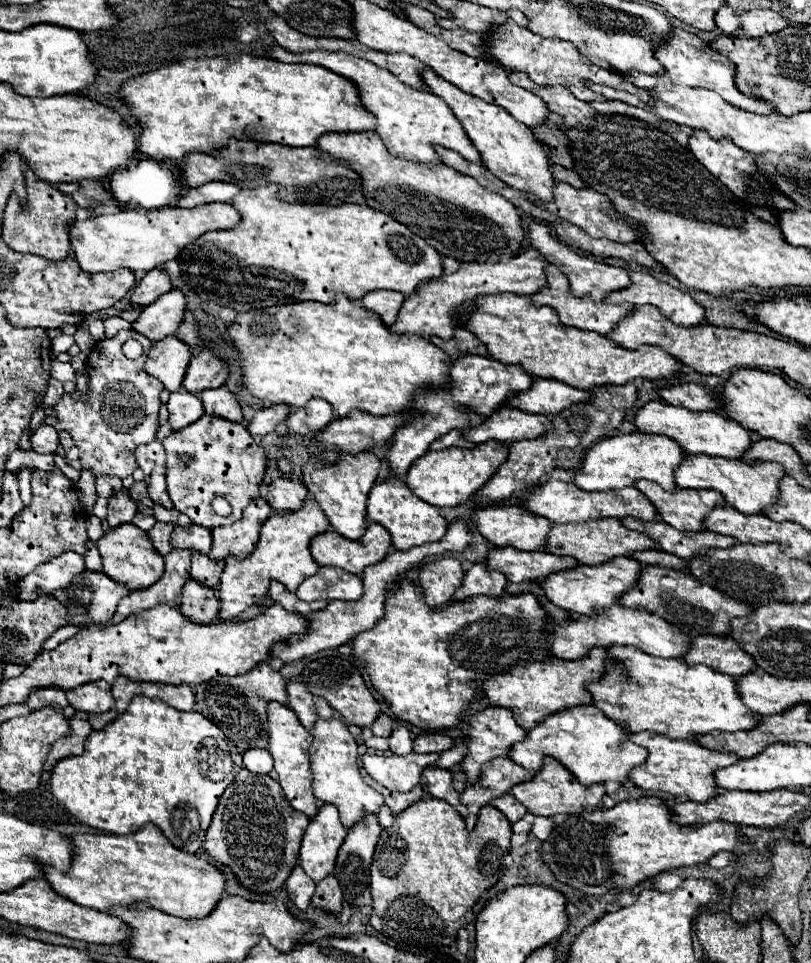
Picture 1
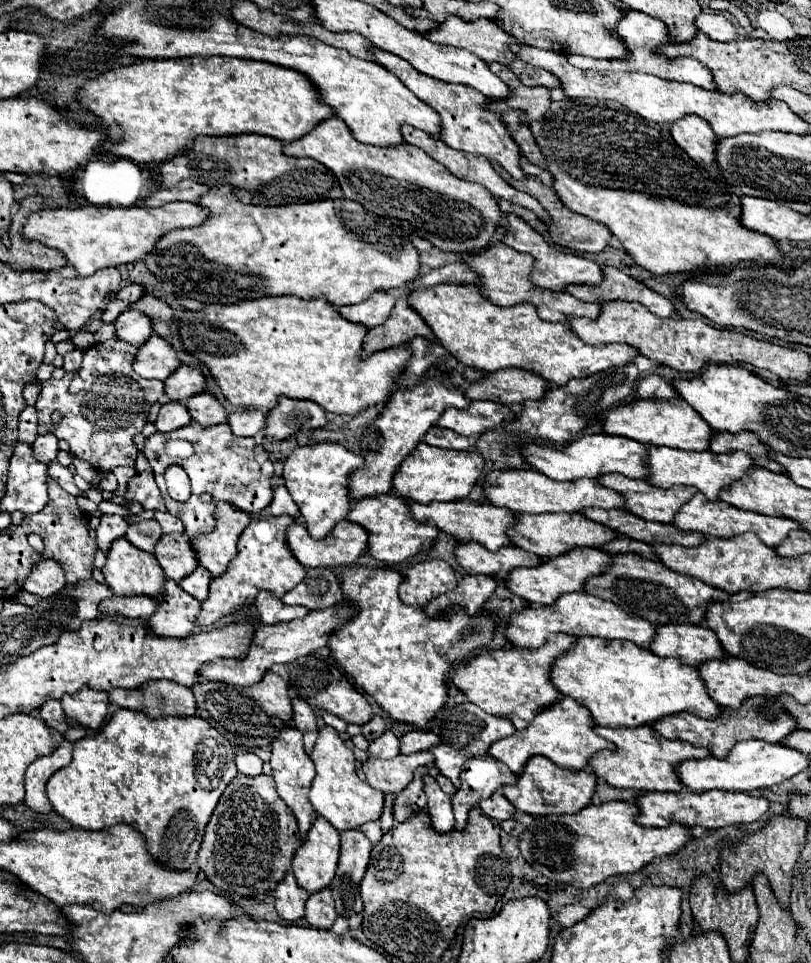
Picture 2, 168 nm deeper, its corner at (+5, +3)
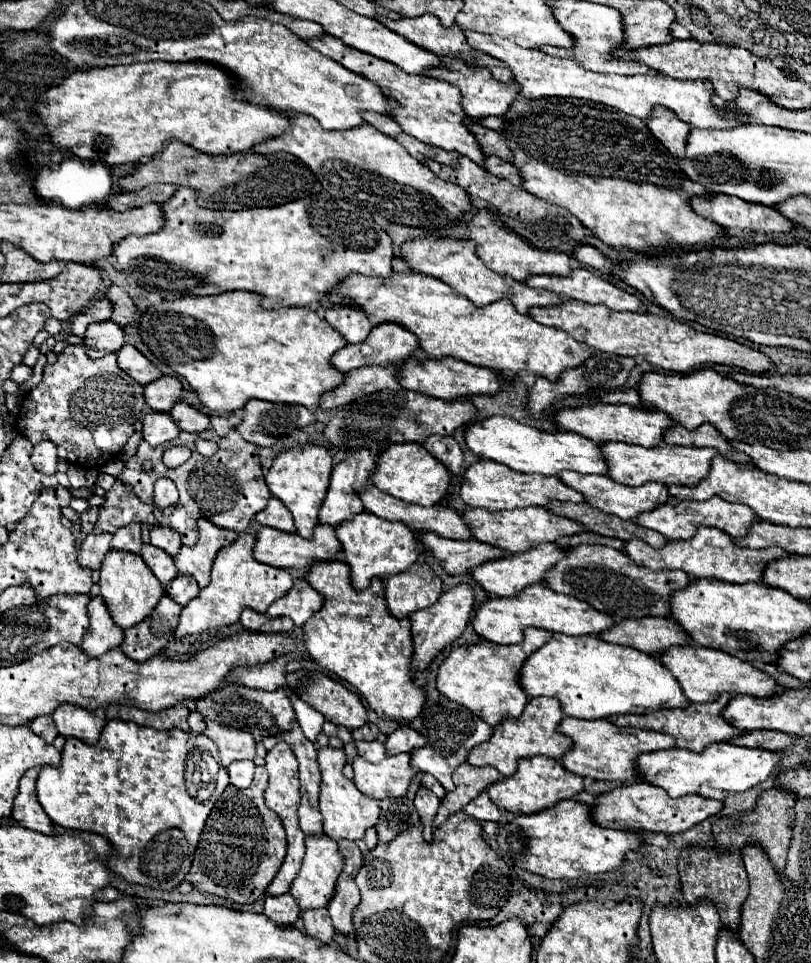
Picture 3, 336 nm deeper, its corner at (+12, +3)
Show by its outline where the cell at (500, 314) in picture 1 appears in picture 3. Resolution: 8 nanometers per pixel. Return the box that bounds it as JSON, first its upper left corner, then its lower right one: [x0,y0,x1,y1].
[316,273,594,381]

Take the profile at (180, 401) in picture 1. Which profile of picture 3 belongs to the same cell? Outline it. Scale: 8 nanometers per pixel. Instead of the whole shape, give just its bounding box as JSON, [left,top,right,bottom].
[142,411,180,445]

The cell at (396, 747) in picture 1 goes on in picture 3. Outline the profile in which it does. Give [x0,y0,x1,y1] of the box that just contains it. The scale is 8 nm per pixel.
[356,739,386,763]

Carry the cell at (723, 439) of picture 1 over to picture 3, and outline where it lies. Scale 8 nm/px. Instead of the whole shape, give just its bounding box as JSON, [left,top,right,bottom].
[554,405,676,447]

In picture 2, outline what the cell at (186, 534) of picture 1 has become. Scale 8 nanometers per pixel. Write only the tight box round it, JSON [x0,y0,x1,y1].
[153,533,197,581]

